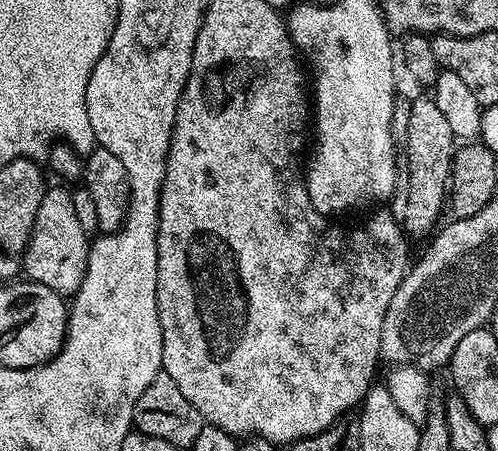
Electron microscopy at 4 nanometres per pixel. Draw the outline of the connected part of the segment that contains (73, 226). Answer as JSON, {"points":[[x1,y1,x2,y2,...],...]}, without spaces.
{"points":[[45,188,42,207,38,207,28,247,24,250,23,276,27,280,42,283,42,287,50,287,50,291,55,293,74,295,82,287,82,279,86,275,89,244,89,234,84,233,81,224,78,223,71,192,67,188]]}

